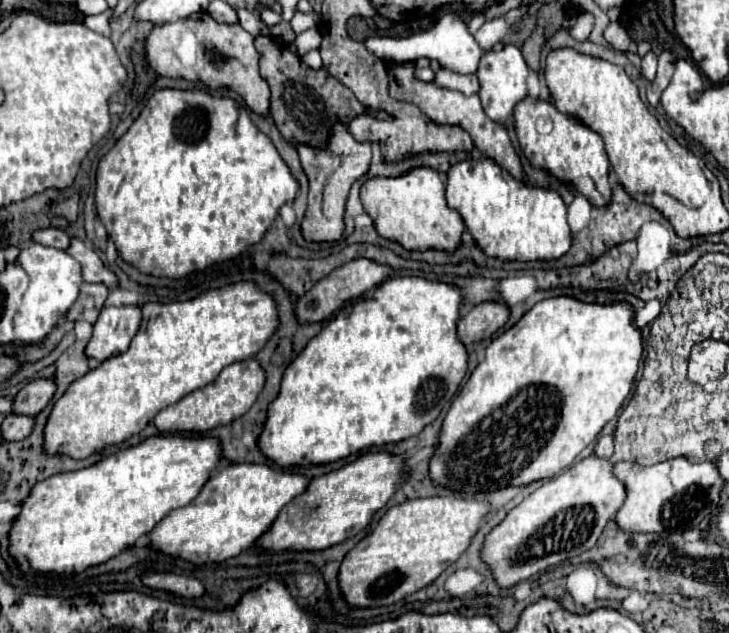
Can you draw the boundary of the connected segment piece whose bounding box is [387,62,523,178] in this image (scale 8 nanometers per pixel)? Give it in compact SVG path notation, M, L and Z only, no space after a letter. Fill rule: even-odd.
M397 64L397 66L387 66L387 78L389 78L389 96L395 100L403 100L403 102L413 102L415 106L419 106L433 122L439 124L457 124L461 126L471 138L473 144L481 150L481 154L493 158L497 164L505 166L515 178L523 178L523 170L521 170L521 160L509 140L509 134L505 130L505 126L501 126L499 122L493 122L481 108L479 96L465 96L457 90L447 90L437 86L435 82L421 82L415 78L415 64Z

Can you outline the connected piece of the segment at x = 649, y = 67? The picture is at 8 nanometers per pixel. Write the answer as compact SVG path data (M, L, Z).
M651 50L643 56L643 62L641 62L641 74L645 80L653 80L655 78L655 70L657 70L657 54Z

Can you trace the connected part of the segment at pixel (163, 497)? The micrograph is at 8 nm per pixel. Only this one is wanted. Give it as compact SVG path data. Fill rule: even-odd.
M149 436L145 438L143 442L139 442L137 446L129 446L125 450L117 450L115 454L99 460L97 464L89 466L89 468L81 468L81 470L75 470L75 472L65 472L65 474L55 474L43 482L39 482L29 498L23 502L23 508L21 508L21 514L17 516L13 528L11 528L11 544L9 544L9 552L21 562L23 558L29 560L31 568L33 570L39 570L39 572L83 572L85 568L89 566L97 566L97 564L103 564L107 562L109 558L117 556L123 548L127 546L133 546L141 536L149 534L171 510L177 510L177 508L183 508L187 506L189 502L193 502L201 488L207 484L211 472L219 466L219 462L223 460L223 442L219 438L213 438L213 436L199 436L199 438L191 438L191 436Z

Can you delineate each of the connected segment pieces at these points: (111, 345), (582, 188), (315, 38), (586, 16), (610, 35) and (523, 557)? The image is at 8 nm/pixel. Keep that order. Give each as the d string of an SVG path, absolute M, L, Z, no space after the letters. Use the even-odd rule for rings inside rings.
M107 306L101 310L95 326L93 338L89 340L85 354L89 358L107 360L111 356L123 354L141 324L139 306Z
M531 96L523 98L515 106L513 118L521 150L535 168L549 170L555 178L571 184L595 206L609 204L611 200L611 186L607 180L609 160L605 154L603 140L597 132L585 126L579 118L559 112L553 102L533 100Z
M311 28L311 30L307 30L307 32L303 32L295 38L295 42L291 44L291 50L295 54L303 56L305 52L309 52L313 48L319 48L319 44L321 44L321 34L317 32L317 28Z
M579 12L579 14L577 14L577 22L575 22L575 26L571 28L569 34L571 34L573 38L577 38L577 40L585 40L585 38L591 34L593 26L595 26L593 14L589 14L589 12Z
M619 22L609 24L609 28L605 30L605 38L615 50L627 50L627 46L629 46L629 36Z
M591 454L559 476L547 480L515 506L485 538L481 558L493 568L497 584L511 588L549 566L559 566L593 548L607 520L617 514L623 502L625 484L613 474L613 464Z

